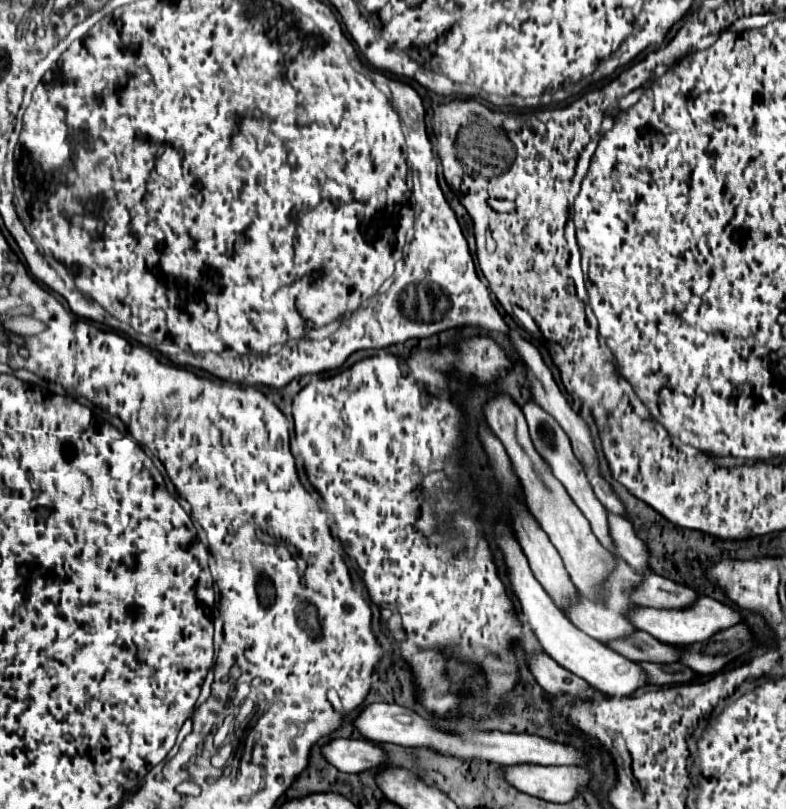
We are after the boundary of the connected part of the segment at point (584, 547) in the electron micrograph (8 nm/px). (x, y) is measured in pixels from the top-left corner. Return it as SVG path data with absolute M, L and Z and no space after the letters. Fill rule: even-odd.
M497 394L483 404L483 412L485 412L487 424L491 426L495 436L503 442L503 446L513 462L513 468L519 474L531 514L539 520L541 528L547 532L549 540L559 550L563 564L565 564L571 580L575 582L575 586L583 594L593 596L597 592L601 578L613 568L613 560L611 560L609 552L595 538L587 518L583 518L581 510L575 506L575 502L571 500L571 496L567 494L563 484L551 474L551 466L535 452L535 448L529 440L525 416L523 416L521 408L515 404L515 400L509 394Z

